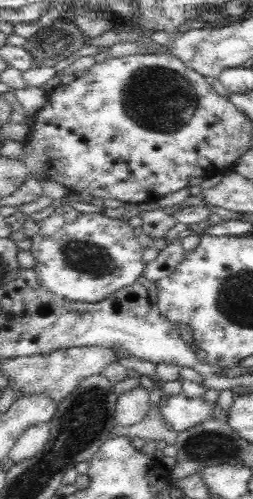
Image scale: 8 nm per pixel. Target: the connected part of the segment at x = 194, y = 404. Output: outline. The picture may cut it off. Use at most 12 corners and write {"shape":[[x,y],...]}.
{"shape":[[162,394],[158,409],[177,433],[210,418],[205,398]]}

